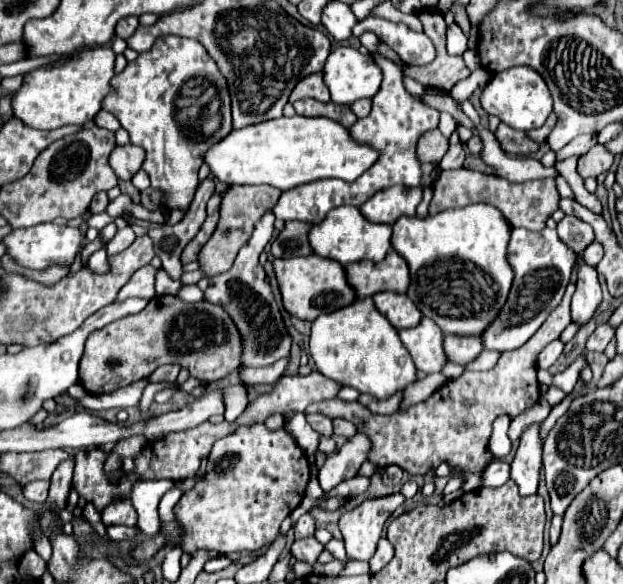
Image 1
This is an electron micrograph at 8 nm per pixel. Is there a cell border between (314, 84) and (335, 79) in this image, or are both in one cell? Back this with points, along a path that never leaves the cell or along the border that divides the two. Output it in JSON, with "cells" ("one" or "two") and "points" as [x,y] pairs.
{"cells":"two","points":[[323,71],[324,82],[326,83],[327,89],[329,89],[330,91],[331,101]]}

